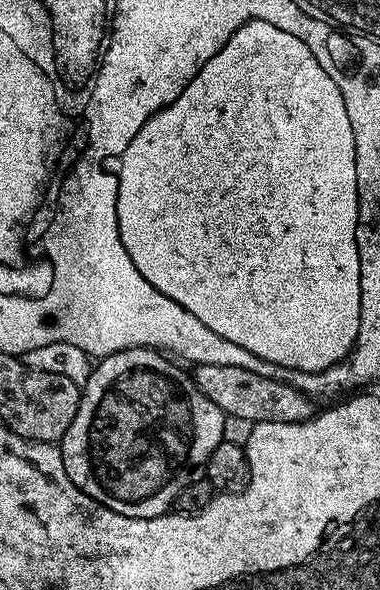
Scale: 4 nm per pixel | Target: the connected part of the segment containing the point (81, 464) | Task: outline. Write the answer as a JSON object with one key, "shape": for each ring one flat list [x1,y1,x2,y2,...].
{"shape":[[126,349,125,351,117,351,113,355,102,358,92,368,86,385,82,386,81,396,79,398,79,406,77,407,77,415,73,415,73,423,69,423,69,431,65,431,61,442,63,450,63,466,69,475,69,479,76,485,82,493,89,495,97,503,101,503,105,507,109,507,113,511,117,511,126,517,162,517,175,505,175,496,178,495,190,481,196,480,195,473,204,468,209,459,209,455,213,455,213,447,221,444,223,439,223,419,225,414,221,411,221,407,217,407,217,403,213,403,213,399,209,399,209,395,205,395,197,386,195,386,195,378,190,372,187,373,182,369,182,364,176,363,170,356,164,355,157,349]]}

